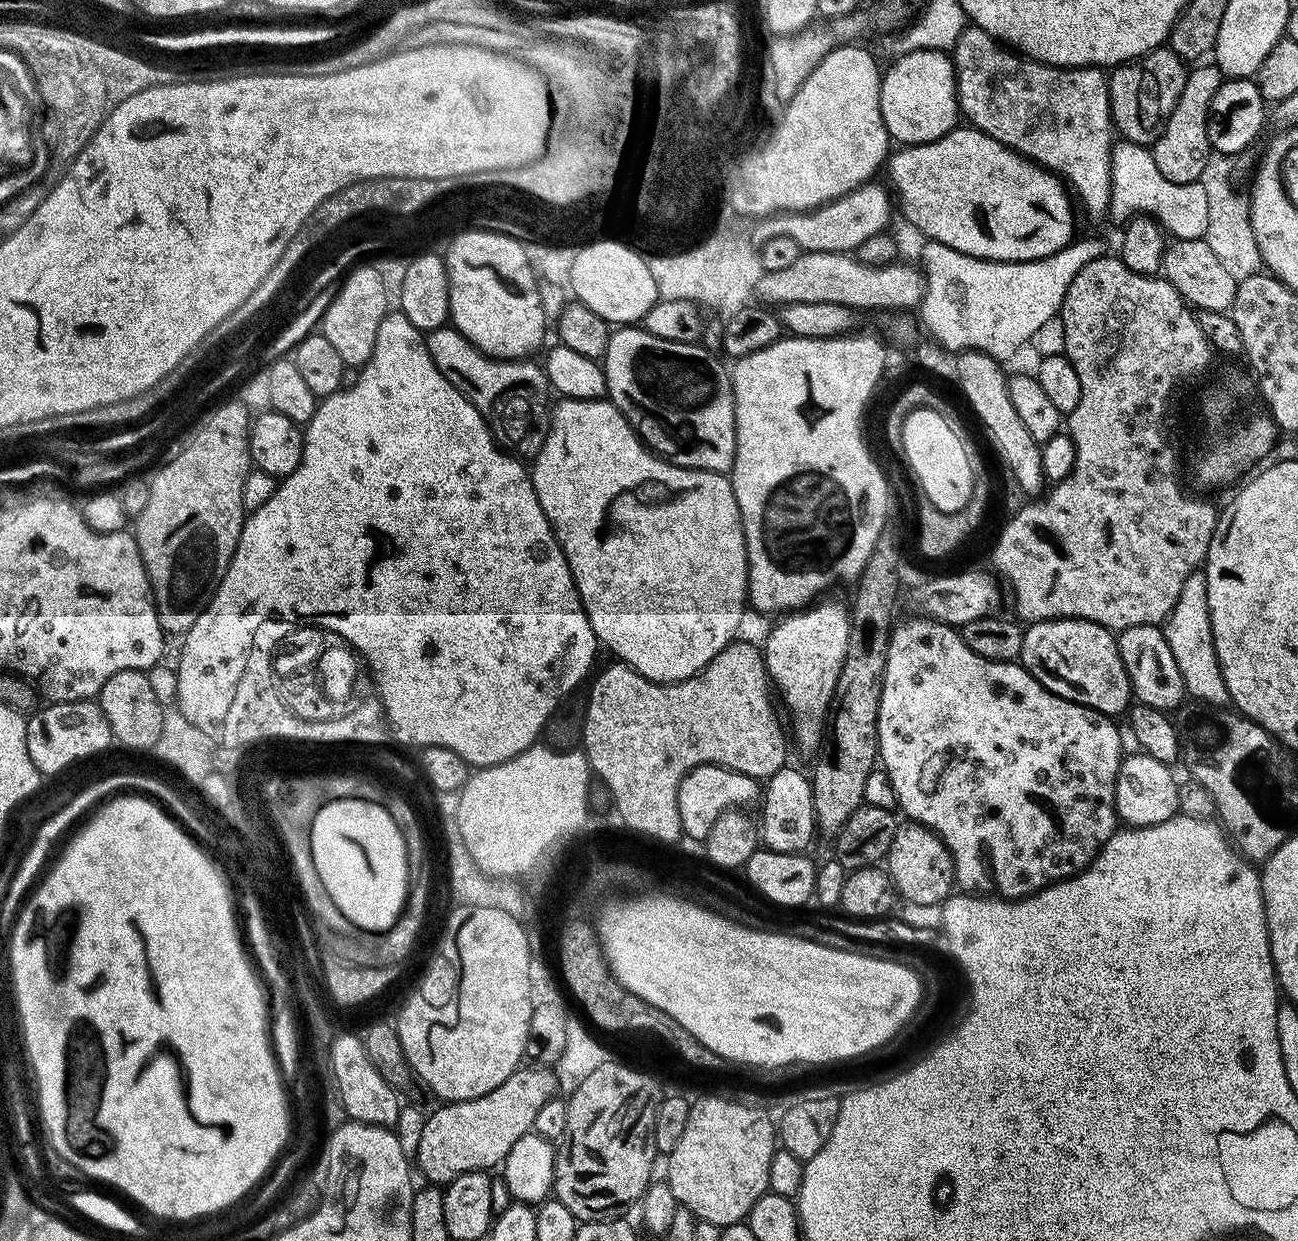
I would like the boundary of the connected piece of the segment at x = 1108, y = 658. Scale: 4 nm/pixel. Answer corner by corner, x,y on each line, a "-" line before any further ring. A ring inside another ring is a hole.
1038,620
1024,628
1024,641
1019,663
1046,690
1058,694
1075,704
1093,708
1104,716
1113,718
1127,713
1133,703
1132,687
1122,662
1117,637
1111,631
1089,620

